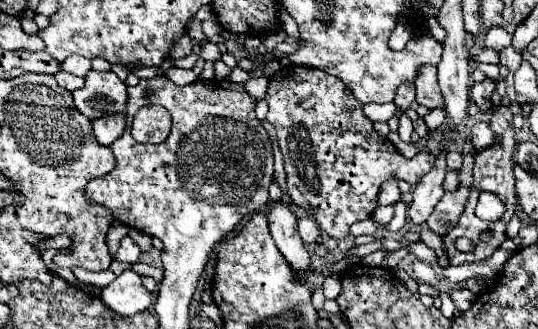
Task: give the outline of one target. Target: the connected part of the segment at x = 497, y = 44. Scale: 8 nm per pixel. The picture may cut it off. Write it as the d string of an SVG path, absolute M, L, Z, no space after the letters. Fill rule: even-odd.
M495 26L495 28L491 28L491 30L487 32L487 36L485 36L485 46L487 46L487 48L493 48L495 52L501 52L503 48L509 48L509 46L511 46L511 38L513 38L513 36L511 36L507 30Z

